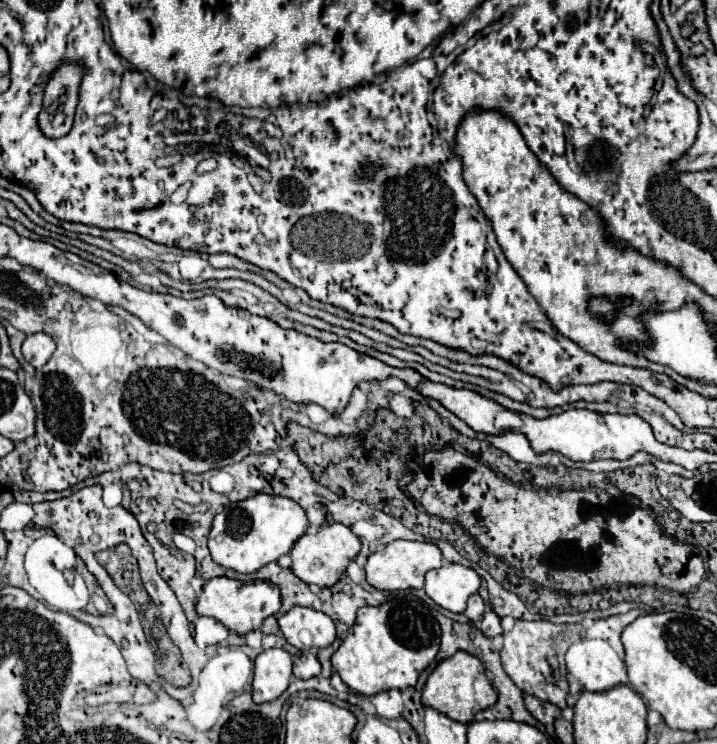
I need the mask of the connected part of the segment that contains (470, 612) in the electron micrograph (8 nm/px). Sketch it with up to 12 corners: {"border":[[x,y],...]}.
{"border":[[473,594],[467,602],[465,616],[479,626],[485,604],[479,594]]}

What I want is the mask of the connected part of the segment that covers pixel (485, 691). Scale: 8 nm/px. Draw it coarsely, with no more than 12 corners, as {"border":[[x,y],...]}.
{"border":[[467,652],[437,664],[425,706],[471,724],[497,702],[483,664]]}

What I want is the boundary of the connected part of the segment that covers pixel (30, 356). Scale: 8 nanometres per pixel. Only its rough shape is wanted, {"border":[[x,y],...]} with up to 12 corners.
{"border":[[49,334],[25,338],[23,358],[41,368],[55,352],[55,340]]}

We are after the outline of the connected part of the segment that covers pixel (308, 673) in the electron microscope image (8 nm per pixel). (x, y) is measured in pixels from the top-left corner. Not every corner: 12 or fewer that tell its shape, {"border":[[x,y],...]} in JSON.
{"border":[[313,654],[293,656],[293,676],[305,680],[321,674]]}

